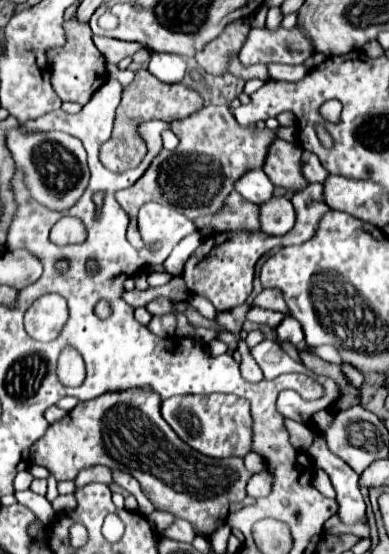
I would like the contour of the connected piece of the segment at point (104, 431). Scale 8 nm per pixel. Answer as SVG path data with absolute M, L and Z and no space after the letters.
M148 386L118 390L102 394L88 402L80 402L68 416L50 424L46 434L32 446L30 458L34 464L48 468L56 480L74 480L82 468L96 464L120 468L140 482L142 492L150 498L156 510L168 510L176 514L176 518L196 524L204 534L212 534L218 526L226 524L230 502L242 502L246 498L244 488L252 472L246 470L244 458L210 458L186 446L186 442L182 442L162 418L160 402L160 396Z

